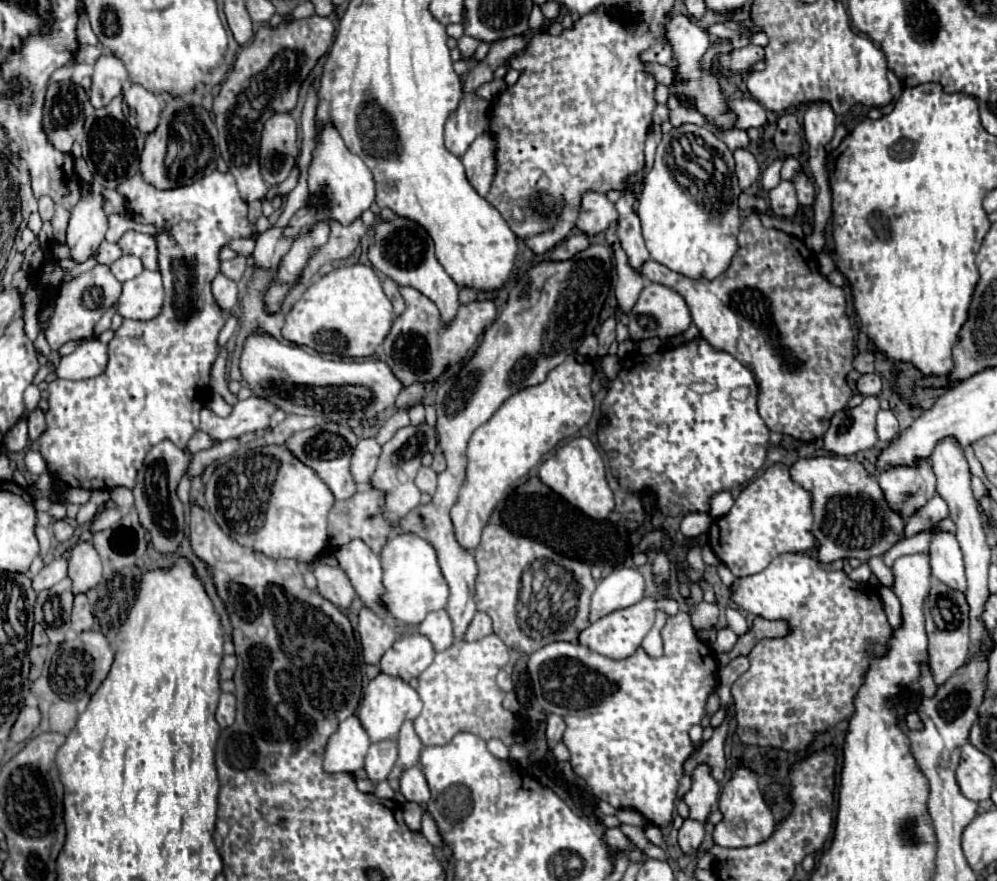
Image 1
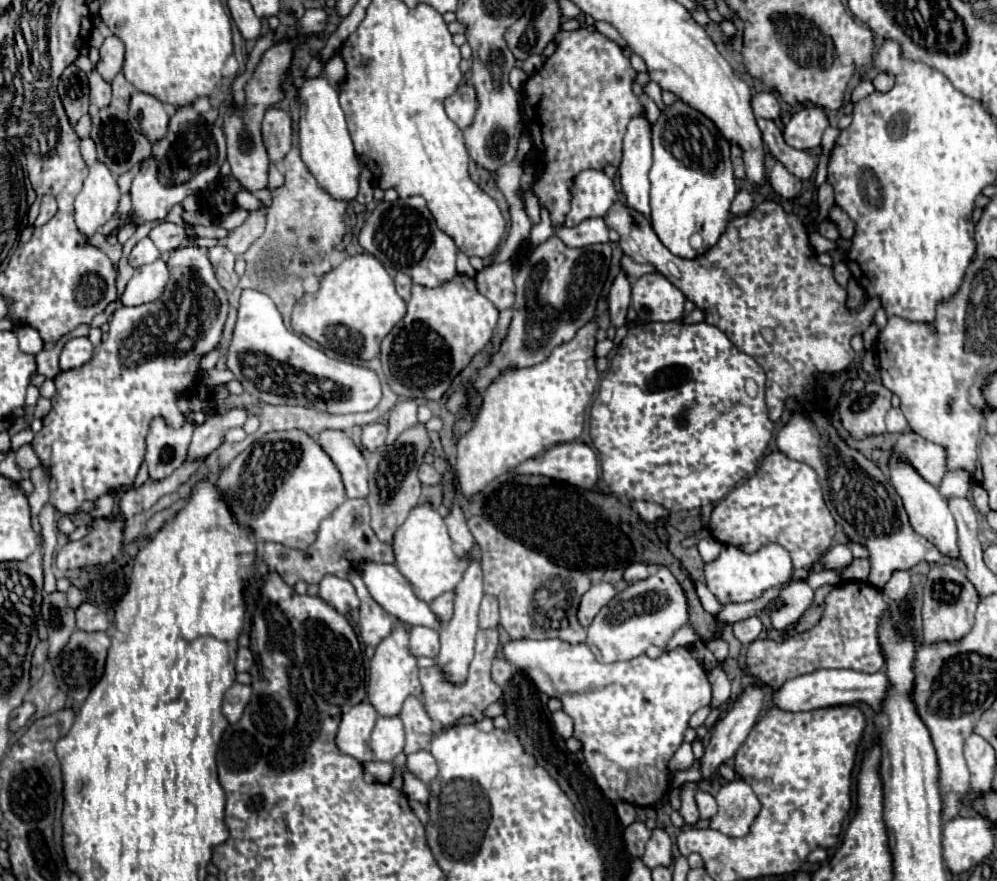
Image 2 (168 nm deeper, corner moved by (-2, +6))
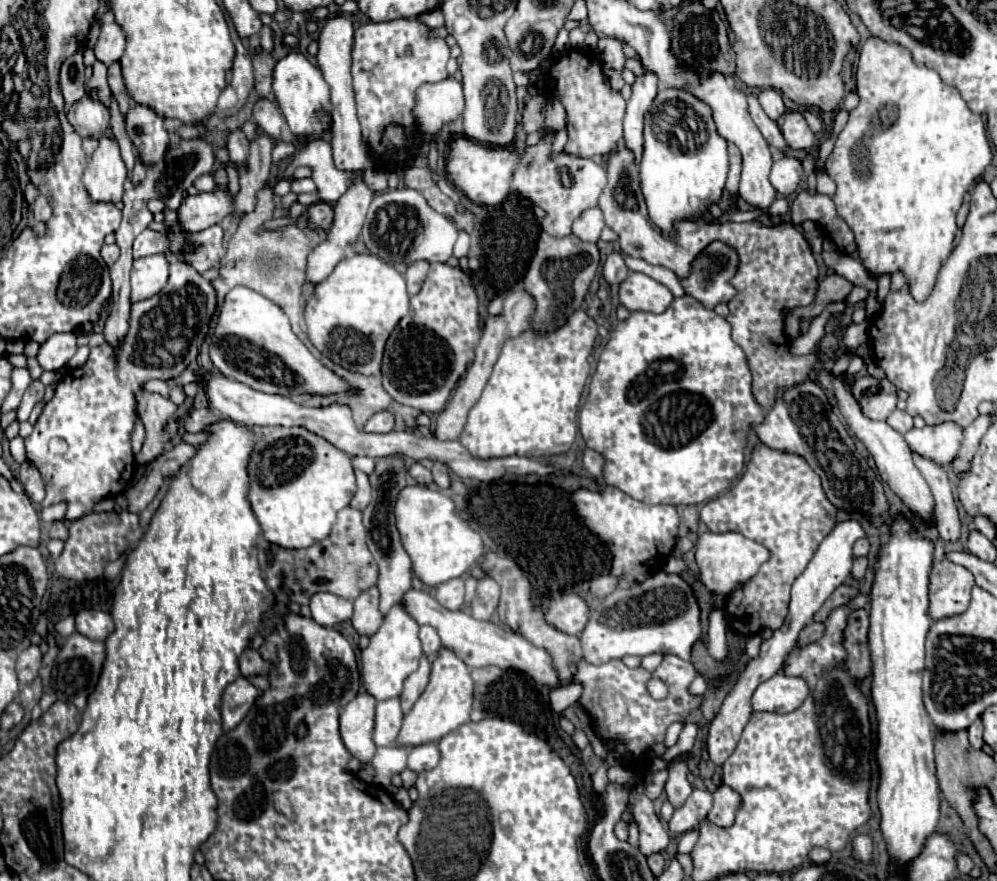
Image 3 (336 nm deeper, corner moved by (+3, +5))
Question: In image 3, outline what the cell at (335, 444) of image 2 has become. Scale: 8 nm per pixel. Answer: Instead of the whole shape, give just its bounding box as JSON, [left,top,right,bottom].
[351,470,371,510]

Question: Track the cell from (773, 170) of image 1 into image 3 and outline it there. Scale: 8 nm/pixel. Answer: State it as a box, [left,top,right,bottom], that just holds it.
[781,112,815,150]

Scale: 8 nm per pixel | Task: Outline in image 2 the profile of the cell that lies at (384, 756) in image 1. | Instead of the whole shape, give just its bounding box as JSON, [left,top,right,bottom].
[370,717,404,761]

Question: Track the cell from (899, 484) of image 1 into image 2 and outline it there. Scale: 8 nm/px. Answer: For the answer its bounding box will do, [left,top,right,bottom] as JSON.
[896,433,946,485]

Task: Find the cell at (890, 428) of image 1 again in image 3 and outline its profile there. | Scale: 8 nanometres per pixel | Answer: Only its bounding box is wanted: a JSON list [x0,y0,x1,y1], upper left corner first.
[887,410,913,434]

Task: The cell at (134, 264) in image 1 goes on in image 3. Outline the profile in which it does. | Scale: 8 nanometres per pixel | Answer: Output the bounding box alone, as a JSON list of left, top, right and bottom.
[133,228,169,258]

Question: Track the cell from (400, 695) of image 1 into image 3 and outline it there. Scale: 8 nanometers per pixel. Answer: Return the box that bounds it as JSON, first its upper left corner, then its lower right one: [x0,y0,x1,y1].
[360,604,421,700]

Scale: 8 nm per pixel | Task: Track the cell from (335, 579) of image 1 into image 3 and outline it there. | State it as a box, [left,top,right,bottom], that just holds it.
[311,592,353,626]

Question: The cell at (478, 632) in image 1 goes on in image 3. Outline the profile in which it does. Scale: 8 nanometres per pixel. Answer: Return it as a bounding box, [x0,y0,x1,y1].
[471,580,499,620]

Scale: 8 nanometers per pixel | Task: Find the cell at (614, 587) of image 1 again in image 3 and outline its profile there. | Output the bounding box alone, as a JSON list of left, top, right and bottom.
[547,594,589,634]

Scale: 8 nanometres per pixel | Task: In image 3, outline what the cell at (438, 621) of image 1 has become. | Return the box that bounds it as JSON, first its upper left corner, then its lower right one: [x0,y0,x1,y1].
[435,578,465,610]

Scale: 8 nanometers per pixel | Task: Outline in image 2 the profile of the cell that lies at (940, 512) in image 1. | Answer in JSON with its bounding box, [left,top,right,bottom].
[940,469,974,499]

